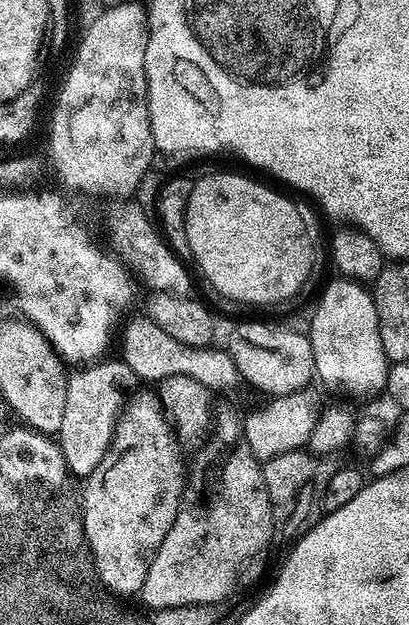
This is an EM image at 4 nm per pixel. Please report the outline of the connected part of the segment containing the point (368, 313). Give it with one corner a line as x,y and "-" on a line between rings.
339,276
336,279
336,282
331,282
324,288
315,310
310,311
309,337
315,361
315,378
347,398
371,398
374,394
382,395
387,389
389,361
381,344
381,331
378,327
377,308
372,291
362,283
352,282
350,278

